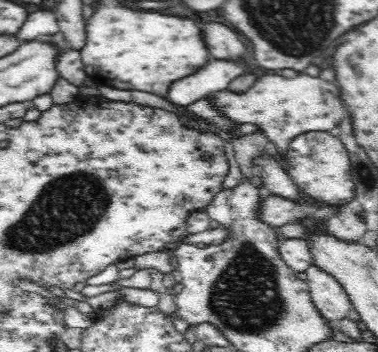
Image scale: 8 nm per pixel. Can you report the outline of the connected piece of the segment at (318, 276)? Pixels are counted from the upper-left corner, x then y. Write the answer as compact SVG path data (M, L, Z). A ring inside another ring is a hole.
M316 265L306 270L306 284L316 308L334 325L337 326L337 323L346 318L353 309L342 285Z

